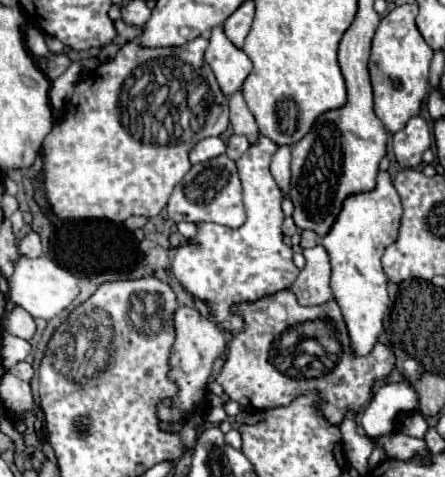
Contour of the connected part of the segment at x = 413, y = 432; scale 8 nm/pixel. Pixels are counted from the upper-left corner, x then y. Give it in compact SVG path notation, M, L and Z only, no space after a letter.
M412 412L412 414L408 414L408 416L402 420L400 430L402 430L404 434L414 436L414 438L424 438L424 434L426 434L426 430L428 430L428 424L426 424L426 420L424 420L418 412Z

